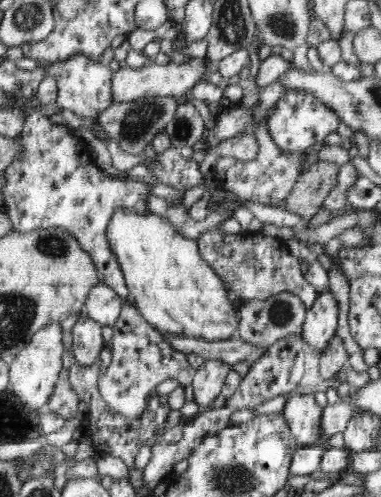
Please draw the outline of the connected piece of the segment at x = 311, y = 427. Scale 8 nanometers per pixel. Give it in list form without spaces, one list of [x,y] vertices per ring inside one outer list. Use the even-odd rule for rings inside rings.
[[[312,394],[295,395],[283,401],[284,418],[288,420],[289,429],[300,447],[317,445],[321,440],[321,415],[323,407],[317,404],[315,396]]]

